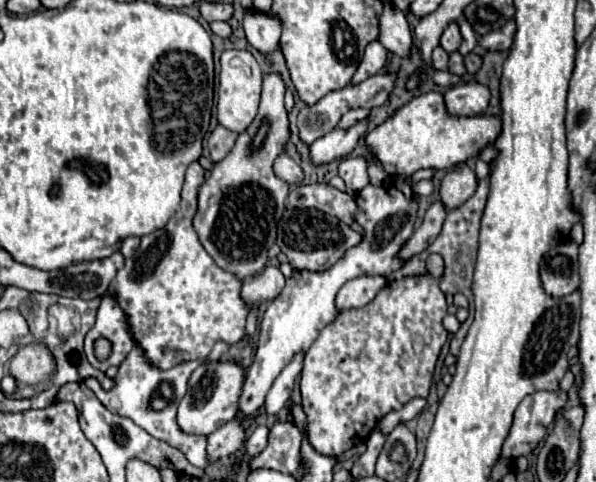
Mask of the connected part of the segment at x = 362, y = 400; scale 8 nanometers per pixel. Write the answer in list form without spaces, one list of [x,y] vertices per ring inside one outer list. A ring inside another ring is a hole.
[[[432,253],[426,264],[428,273],[424,275],[416,275],[413,277],[402,277],[398,281],[392,281],[388,283],[384,289],[378,291],[378,295],[364,307],[360,309],[348,309],[344,313],[338,313],[336,321],[332,321],[330,325],[326,325],[318,339],[312,343],[312,347],[306,351],[304,355],[304,367],[302,367],[302,373],[300,373],[300,393],[302,393],[302,409],[306,413],[306,419],[308,419],[308,427],[306,427],[306,435],[308,435],[308,441],[310,445],[322,453],[322,455],[328,455],[328,457],[338,457],[342,455],[344,451],[348,451],[350,447],[366,441],[370,437],[370,433],[374,431],[374,427],[378,425],[380,417],[384,417],[388,411],[396,411],[396,409],[402,409],[402,405],[406,405],[410,399],[414,397],[428,397],[428,391],[430,391],[430,383],[432,383],[432,373],[434,373],[434,365],[438,361],[438,355],[440,355],[440,349],[442,345],[446,343],[446,329],[442,327],[442,319],[444,315],[448,313],[448,305],[446,305],[446,297],[444,293],[440,291],[438,283],[440,283],[440,277],[444,272],[444,262],[442,257],[438,253]]]

